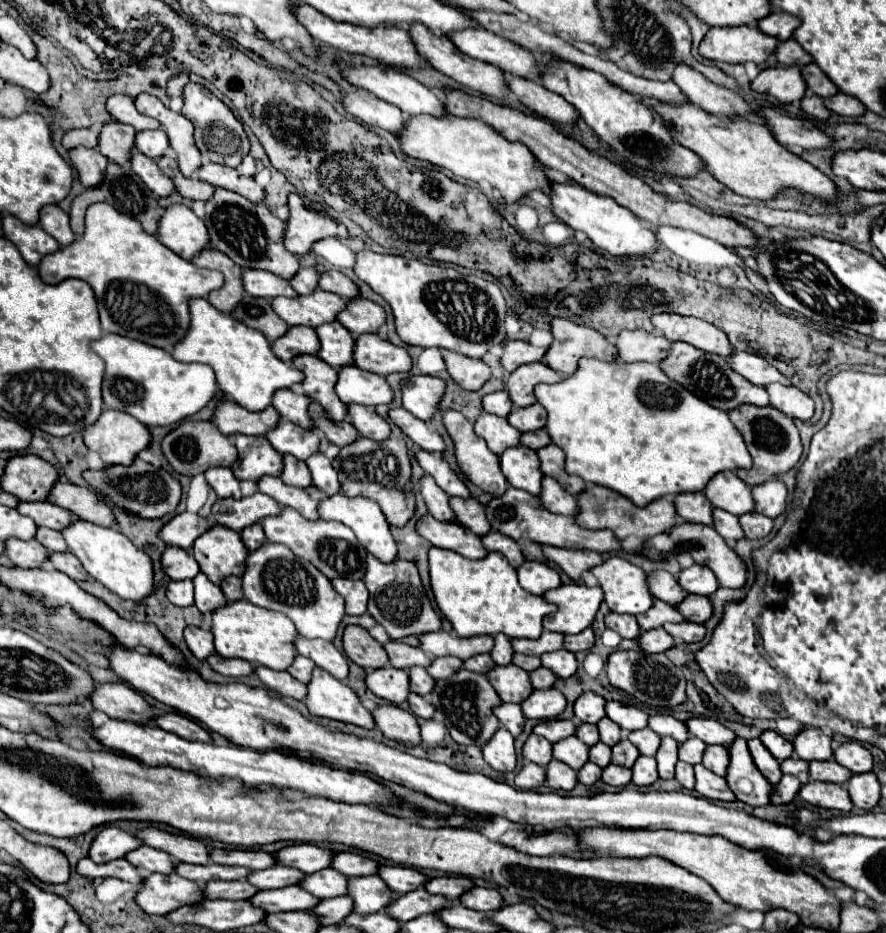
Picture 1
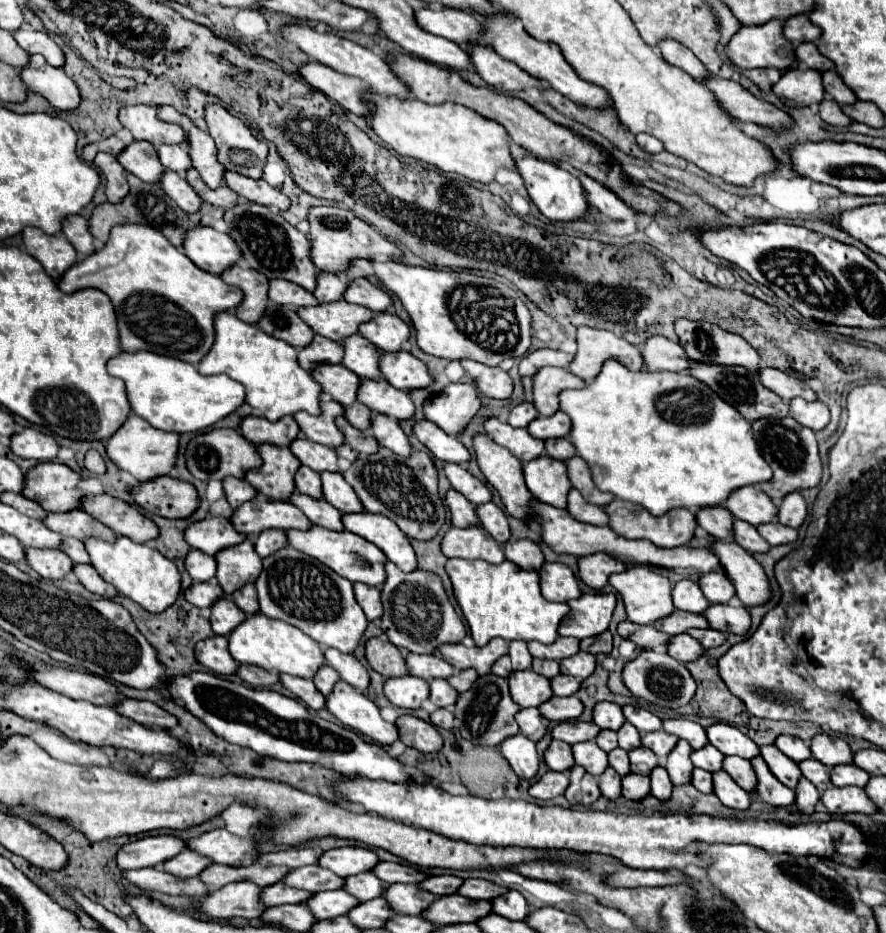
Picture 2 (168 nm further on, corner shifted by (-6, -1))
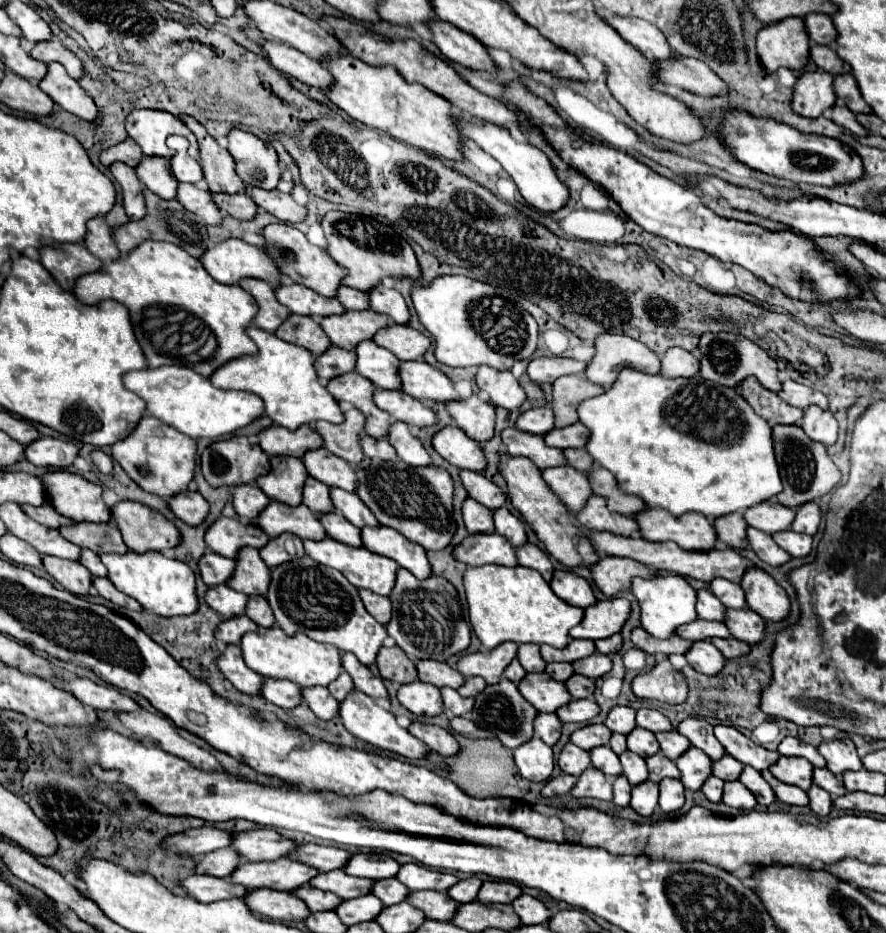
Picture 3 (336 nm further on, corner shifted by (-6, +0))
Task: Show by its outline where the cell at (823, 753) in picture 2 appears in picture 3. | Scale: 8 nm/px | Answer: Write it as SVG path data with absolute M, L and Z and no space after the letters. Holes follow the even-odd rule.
M835 739L821 743L819 753L825 757L829 771L837 777L841 777L845 771L859 771L863 767L851 739Z

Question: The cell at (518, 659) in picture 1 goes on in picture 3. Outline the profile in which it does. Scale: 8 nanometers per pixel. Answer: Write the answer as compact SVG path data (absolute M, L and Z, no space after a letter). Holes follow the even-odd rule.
M549 663L545 671L547 671L555 681L561 681L561 683L565 683L565 681L575 673L571 663Z

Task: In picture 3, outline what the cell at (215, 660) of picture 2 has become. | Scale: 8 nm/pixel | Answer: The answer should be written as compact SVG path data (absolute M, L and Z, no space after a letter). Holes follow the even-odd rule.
M227 645L227 649L221 653L221 657L217 659L217 665L221 669L221 673L241 691L247 695L261 695L261 685L263 685L263 677L257 677L257 673L253 673L243 657L241 657L241 647L239 645Z

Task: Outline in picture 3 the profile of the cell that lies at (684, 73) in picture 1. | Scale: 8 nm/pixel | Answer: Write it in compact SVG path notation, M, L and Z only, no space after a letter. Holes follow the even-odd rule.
M603 17L603 21L611 25L629 45L633 45L641 53L647 53L647 57L651 55L655 59L667 61L675 55L665 35L647 21L641 21L637 17Z

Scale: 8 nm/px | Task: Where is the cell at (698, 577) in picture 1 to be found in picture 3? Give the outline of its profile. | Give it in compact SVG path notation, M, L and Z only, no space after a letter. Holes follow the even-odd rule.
M715 579L711 583L711 591L729 609L743 609L747 605L745 603L745 593L743 593L741 585L737 585L737 583L731 583L731 581L725 581L725 579Z

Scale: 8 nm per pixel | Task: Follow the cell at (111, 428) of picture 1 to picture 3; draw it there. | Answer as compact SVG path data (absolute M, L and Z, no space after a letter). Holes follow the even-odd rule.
M145 415L137 429L123 441L113 445L113 459L123 467L123 471L147 493L169 499L187 489L195 475L195 455L197 441L177 433L171 425L157 421L157 417Z

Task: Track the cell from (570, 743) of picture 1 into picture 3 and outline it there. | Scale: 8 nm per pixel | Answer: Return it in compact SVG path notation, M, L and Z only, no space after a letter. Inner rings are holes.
M607 745L599 747L599 749L593 749L591 751L591 761L593 761L593 767L603 771L607 777L619 777L623 773L619 757Z

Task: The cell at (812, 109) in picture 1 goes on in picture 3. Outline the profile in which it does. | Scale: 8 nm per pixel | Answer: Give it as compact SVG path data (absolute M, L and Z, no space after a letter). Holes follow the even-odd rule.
M835 105L835 107L831 109L831 119L833 119L837 125L849 129L849 131L851 131L853 135L857 135L857 137L867 137L867 135L869 135L869 131L867 131L863 125L859 125L859 121L855 119L855 115L853 115L845 105Z

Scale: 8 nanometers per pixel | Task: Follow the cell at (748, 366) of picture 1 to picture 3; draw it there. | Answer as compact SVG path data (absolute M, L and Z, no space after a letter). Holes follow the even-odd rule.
M785 381L779 395L783 397L785 403L789 403L793 407L799 407L799 409L807 409L809 405L829 409L829 401L821 391L817 391L813 387L805 387L805 385L795 383L795 381Z

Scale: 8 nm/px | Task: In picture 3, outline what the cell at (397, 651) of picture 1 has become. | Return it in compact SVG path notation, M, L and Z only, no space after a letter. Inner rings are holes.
M419 661L417 663L417 671L419 671L419 679L423 683L431 683L435 687L451 687L451 689L459 689L465 683L465 677L449 667L447 663L439 663L439 661Z

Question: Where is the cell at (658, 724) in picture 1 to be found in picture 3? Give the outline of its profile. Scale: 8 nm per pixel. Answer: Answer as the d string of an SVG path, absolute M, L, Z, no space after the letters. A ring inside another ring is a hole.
M689 717L679 725L679 733L685 735L693 747L705 751L713 761L717 761L725 755L725 747L715 739L713 725L707 719Z

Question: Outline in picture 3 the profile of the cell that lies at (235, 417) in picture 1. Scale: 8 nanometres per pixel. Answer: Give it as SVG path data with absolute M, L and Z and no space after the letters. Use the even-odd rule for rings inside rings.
M273 425L263 433L259 433L259 445L267 455L303 457L307 451L321 449L323 437L317 435L317 431L311 429L309 425L303 425L297 431L289 431Z

